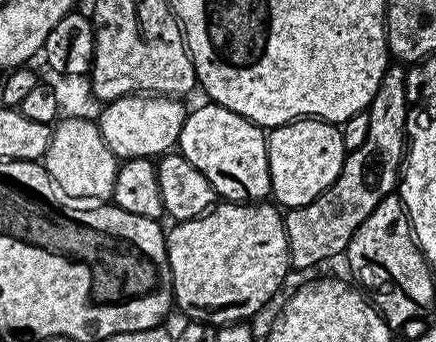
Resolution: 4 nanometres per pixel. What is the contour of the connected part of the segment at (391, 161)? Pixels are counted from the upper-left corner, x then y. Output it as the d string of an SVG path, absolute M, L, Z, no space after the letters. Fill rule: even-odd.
M400 65L389 66L385 71L382 81L378 85L378 93L374 93L367 109L370 117L370 130L366 132L366 141L362 141L362 145L358 145L358 149L345 154L344 164L335 181L319 197L310 201L310 205L293 207L284 215L284 228L288 238L288 262L295 270L297 267L298 270L304 271L307 267L316 267L319 263L334 258L335 255L343 256L348 250L358 225L362 225L362 221L366 221L366 217L370 217L370 213L374 213L378 201L382 201L387 195L393 194L397 190L400 168L406 154L404 130L410 110L410 105L406 101L404 73L405 68Z

